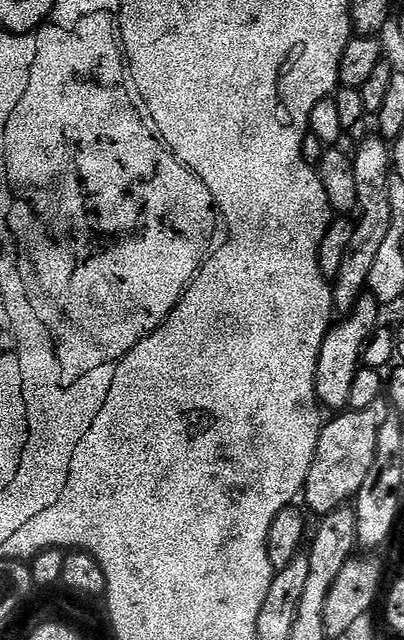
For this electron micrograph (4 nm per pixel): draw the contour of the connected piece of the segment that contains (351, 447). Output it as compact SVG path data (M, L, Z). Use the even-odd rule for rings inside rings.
M344 410L321 427L314 462L302 493L309 513L317 512L317 517L323 518L355 501L362 490L362 482L370 475L370 466L374 466L374 450L378 450L381 417L376 415L375 411Z

